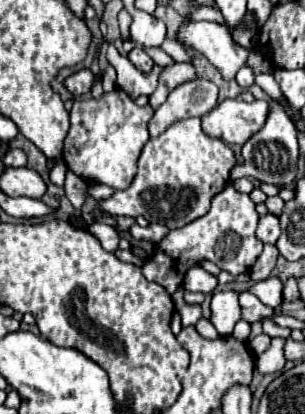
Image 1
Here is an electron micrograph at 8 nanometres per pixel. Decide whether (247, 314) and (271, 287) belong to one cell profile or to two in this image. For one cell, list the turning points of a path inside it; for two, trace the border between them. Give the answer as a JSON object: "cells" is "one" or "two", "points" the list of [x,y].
{"cells":"two","points":[[248,291],[251,294],[255,294],[265,306],[273,309]]}

